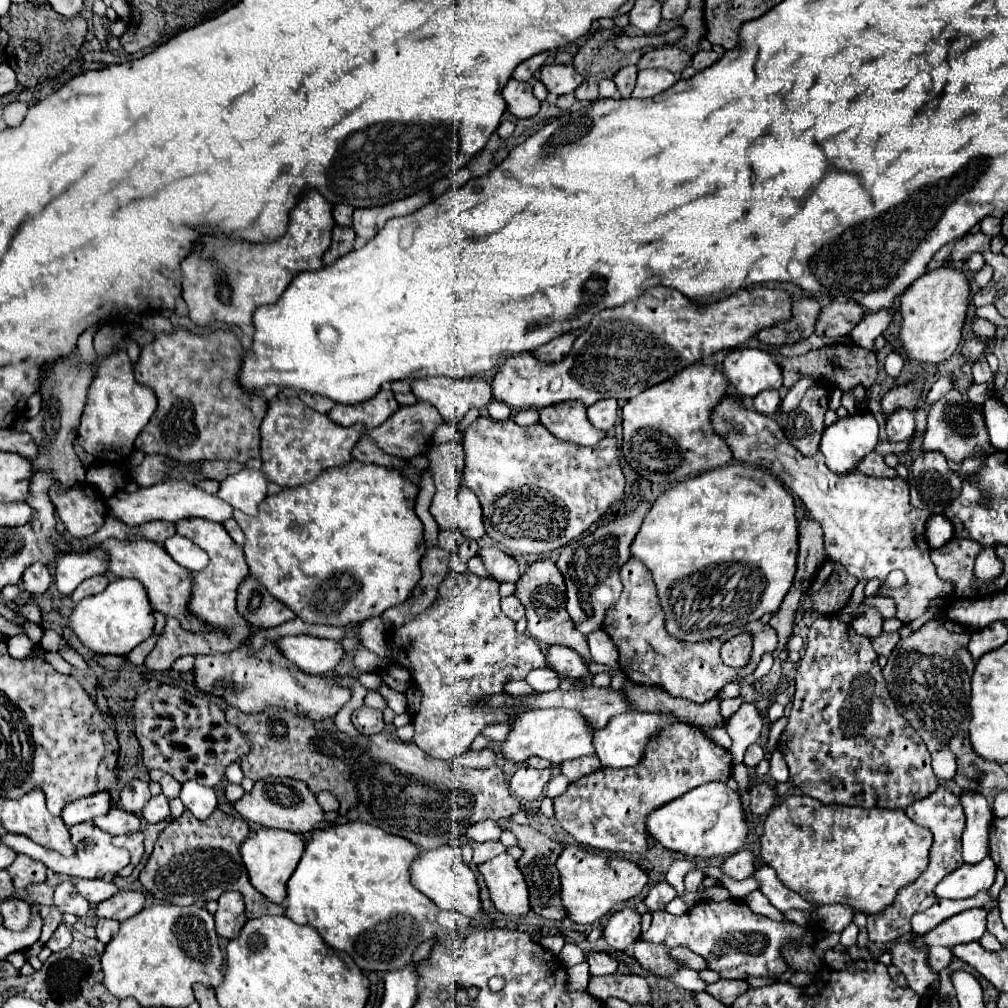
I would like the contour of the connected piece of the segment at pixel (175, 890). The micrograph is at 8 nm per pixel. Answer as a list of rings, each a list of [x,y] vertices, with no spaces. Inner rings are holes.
[[[219,808],[207,818],[197,820],[191,812],[183,812],[179,818],[161,832],[155,842],[155,850],[149,856],[139,880],[147,892],[157,900],[165,900],[177,906],[205,906],[207,900],[217,900],[223,892],[235,890],[245,898],[247,918],[259,918],[263,914],[285,914],[285,908],[267,900],[249,882],[249,874],[239,856],[239,844],[249,836],[251,828],[243,818],[221,812]]]

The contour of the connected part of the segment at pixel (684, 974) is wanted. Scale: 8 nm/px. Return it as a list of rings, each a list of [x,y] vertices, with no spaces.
[[[681,968],[677,974],[669,976],[667,980],[671,980],[677,988],[683,988],[683,990],[691,990],[691,992],[705,992],[707,990],[707,982],[701,980],[699,972],[691,970],[691,968]]]

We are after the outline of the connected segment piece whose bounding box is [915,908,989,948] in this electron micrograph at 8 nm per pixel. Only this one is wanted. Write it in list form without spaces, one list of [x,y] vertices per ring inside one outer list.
[[[987,908],[965,910],[941,922],[937,928],[933,928],[923,936],[915,934],[915,940],[923,940],[923,944],[927,946],[949,946],[949,948],[955,944],[979,940],[987,930],[987,914],[989,914]]]

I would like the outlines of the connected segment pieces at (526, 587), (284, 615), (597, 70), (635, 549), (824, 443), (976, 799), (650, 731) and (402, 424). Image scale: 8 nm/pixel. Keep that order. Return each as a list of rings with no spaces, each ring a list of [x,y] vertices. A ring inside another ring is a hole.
[[[543,558],[543,560],[537,560],[533,562],[527,572],[519,578],[517,582],[517,590],[515,590],[515,596],[521,600],[521,604],[525,606],[527,610],[527,634],[531,638],[535,638],[537,642],[543,642],[543,644],[561,644],[561,646],[569,646],[573,648],[575,652],[583,654],[583,658],[587,660],[589,664],[589,670],[591,674],[597,674],[597,672],[609,672],[611,676],[615,674],[615,670],[609,670],[609,668],[603,668],[595,662],[589,660],[589,650],[587,650],[587,640],[581,632],[575,630],[575,624],[571,620],[571,616],[567,614],[565,610],[565,580],[563,580],[563,574],[559,572],[557,564],[549,558]]]
[[[247,576],[239,586],[237,610],[253,628],[259,630],[267,630],[295,618],[295,614],[285,604],[269,596],[255,576]]]
[[[597,30],[575,54],[573,66],[583,76],[583,86],[575,90],[579,100],[597,100],[599,86],[597,82],[603,78],[613,78],[615,72],[623,66],[635,64],[641,54],[623,54],[613,46],[615,34],[613,30]]]
[[[733,464],[689,478],[663,492],[645,516],[643,526],[631,544],[631,554],[653,574],[657,596],[665,612],[667,632],[681,642],[701,642],[723,636],[729,628],[745,626],[747,622],[755,622],[761,616],[775,614],[779,610],[795,576],[795,560],[799,552],[797,536],[795,502],[781,482],[761,468]],[[723,564],[739,564],[743,570],[743,578],[737,588],[737,608],[731,606],[729,612],[717,610],[717,618],[701,618],[701,610],[697,606],[697,576],[699,572],[705,572],[705,568]]]
[[[859,410],[853,416],[839,418],[823,430],[819,450],[827,466],[837,472],[849,472],[857,462],[873,452],[879,436],[879,424],[869,410]]]
[[[963,792],[961,804],[965,812],[965,830],[963,830],[963,860],[967,864],[981,862],[989,850],[989,824],[993,812],[979,792]]]
[[[627,712],[611,718],[611,722],[603,730],[595,730],[595,750],[603,766],[609,768],[629,768],[643,760],[643,750],[647,744],[659,736],[667,726],[679,724],[681,718],[677,714],[657,714],[657,712]]]
[[[419,400],[413,406],[401,406],[391,420],[367,430],[367,434],[387,452],[399,458],[413,458],[421,454],[431,442],[433,430],[443,422],[437,408]]]

